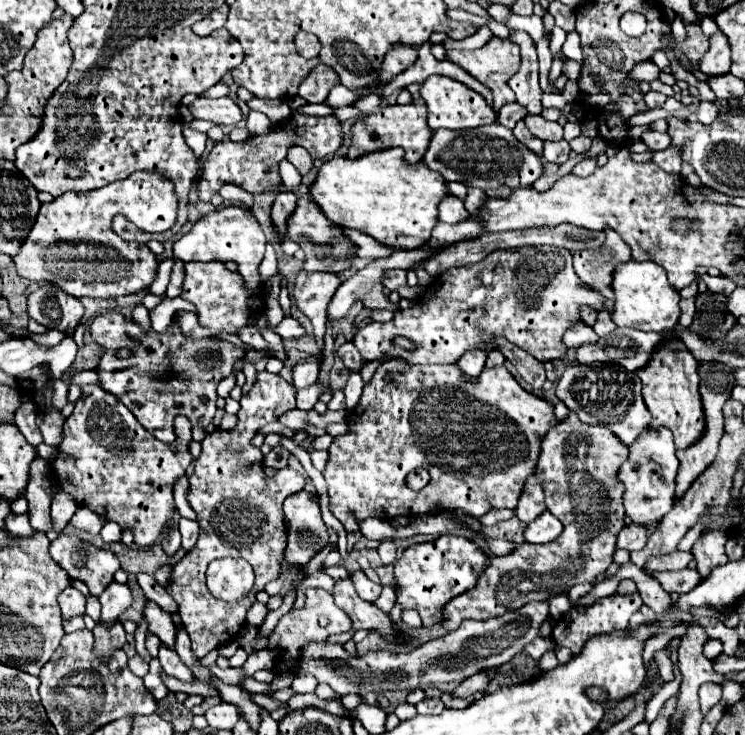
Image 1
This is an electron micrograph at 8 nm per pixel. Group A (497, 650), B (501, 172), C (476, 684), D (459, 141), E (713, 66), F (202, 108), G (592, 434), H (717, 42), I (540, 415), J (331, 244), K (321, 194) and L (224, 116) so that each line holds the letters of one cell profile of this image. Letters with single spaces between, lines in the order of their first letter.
A
B D
C
E H
F L
G
I
J
K

